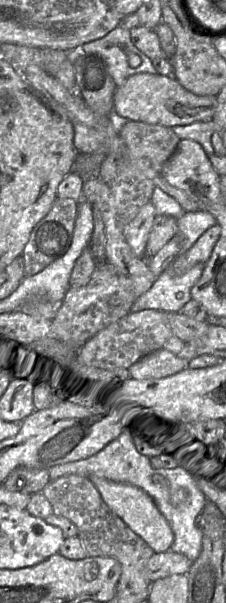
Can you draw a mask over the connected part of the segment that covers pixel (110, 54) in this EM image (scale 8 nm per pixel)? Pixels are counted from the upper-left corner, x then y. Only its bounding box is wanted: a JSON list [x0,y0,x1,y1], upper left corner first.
[66,25,157,87]

